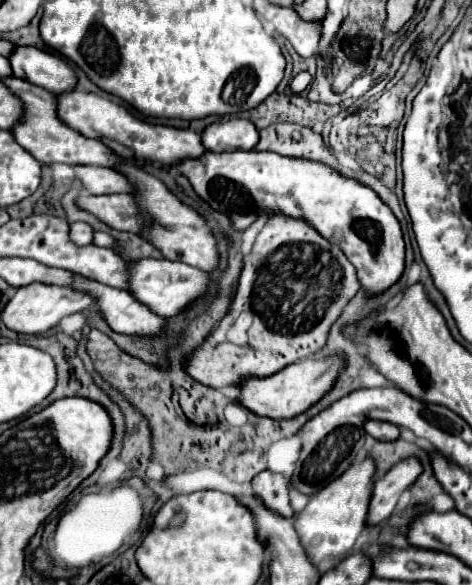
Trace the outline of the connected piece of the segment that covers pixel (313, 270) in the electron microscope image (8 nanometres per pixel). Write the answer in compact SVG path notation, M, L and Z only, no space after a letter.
M273 212L265 228L257 234L251 254L245 256L239 290L229 314L209 336L209 346L201 346L185 368L195 380L211 388L241 386L249 378L271 376L283 366L317 354L325 346L331 326L359 288L355 266L337 244L323 238L307 220Z

